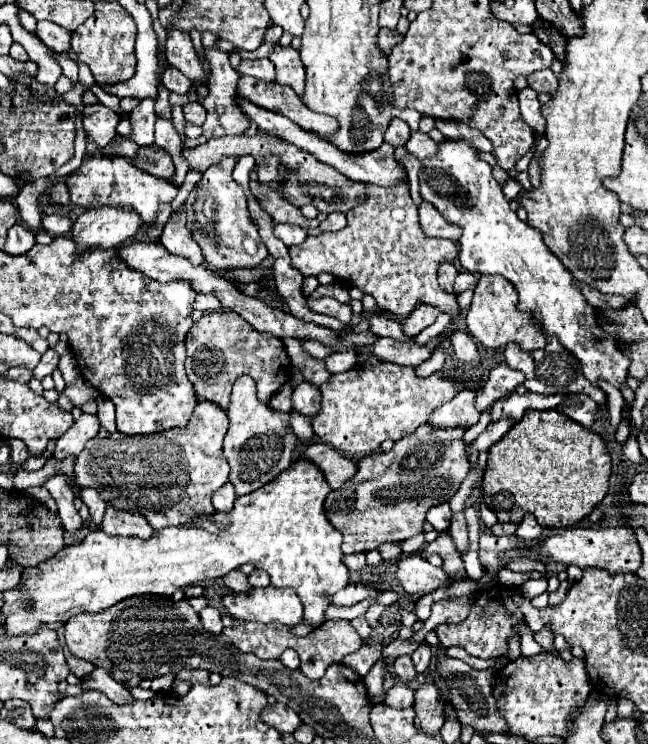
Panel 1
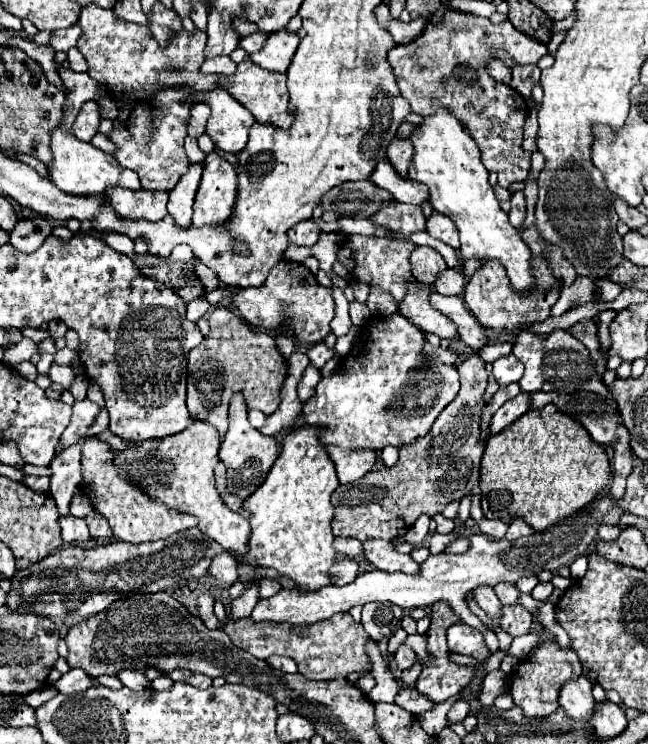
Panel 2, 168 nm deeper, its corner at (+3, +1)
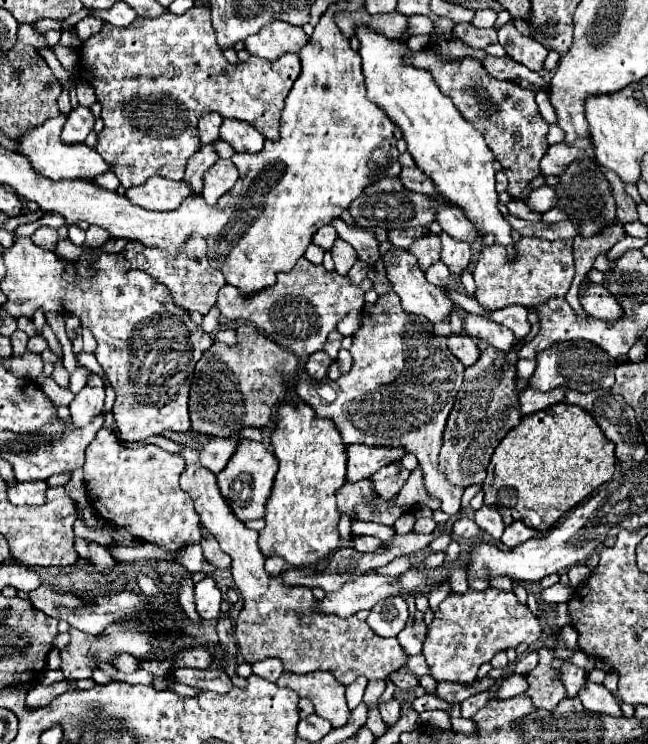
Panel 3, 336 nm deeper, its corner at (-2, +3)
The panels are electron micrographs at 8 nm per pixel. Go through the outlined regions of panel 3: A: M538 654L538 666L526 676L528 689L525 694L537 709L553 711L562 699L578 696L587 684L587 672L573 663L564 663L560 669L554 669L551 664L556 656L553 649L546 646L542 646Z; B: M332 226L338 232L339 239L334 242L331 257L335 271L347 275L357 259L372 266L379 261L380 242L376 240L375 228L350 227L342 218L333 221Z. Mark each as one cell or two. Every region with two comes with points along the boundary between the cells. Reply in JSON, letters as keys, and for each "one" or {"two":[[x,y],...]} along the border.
{"A":{"two":[[559,669],[560,680],[567,697]]},"B":{"two":[[339,238],[345,240],[353,248],[358,258]]}}

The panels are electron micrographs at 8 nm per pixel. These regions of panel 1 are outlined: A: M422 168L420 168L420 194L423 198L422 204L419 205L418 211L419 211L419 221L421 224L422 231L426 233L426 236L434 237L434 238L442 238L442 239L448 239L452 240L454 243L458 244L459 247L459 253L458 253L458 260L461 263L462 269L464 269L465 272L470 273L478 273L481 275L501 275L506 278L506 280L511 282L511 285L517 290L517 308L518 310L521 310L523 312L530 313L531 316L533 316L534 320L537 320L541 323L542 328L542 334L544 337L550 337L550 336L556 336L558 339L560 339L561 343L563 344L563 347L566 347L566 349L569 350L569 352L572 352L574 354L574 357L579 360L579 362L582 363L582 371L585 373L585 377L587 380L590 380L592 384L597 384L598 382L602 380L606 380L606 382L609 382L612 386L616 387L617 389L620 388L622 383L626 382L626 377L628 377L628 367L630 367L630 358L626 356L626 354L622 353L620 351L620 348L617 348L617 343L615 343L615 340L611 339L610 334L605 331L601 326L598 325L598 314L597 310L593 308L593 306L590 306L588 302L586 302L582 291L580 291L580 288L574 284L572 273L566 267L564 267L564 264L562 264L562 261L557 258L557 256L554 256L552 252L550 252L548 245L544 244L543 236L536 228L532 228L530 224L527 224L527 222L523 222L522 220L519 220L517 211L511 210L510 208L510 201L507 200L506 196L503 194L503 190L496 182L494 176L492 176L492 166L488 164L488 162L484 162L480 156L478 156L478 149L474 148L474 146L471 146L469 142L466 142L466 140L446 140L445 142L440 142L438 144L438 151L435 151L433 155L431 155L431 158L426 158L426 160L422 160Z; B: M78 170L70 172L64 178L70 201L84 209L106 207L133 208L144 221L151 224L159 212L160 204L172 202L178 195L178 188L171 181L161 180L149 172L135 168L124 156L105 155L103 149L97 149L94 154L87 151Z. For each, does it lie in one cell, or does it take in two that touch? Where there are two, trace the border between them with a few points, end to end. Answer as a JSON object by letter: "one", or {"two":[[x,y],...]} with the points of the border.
{"A":{"two":[[424,201],[428,201],[447,220],[459,227],[461,236],[458,243]]},"B":"one"}

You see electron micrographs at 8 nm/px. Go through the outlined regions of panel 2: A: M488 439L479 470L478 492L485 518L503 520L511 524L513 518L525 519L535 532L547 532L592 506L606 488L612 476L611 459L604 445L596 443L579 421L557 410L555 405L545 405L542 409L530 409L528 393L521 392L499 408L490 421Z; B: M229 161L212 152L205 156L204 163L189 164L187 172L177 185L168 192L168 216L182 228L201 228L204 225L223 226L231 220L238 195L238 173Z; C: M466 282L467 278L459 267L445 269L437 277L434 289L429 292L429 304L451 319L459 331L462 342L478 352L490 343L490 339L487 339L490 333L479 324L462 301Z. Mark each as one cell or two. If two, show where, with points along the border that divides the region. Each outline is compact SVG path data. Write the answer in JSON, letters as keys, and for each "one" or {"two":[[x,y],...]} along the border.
{"A":{"two":[[530,409],[498,432],[489,435]]},"B":{"two":[[203,164],[200,180],[191,205],[192,225]]},"C":{"two":[[434,287],[440,293],[461,296]]}}

